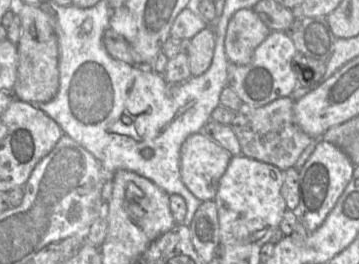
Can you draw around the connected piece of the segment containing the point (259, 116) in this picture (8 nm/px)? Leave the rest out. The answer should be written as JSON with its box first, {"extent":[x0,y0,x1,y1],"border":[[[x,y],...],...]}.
{"extent":[230,97,314,170],"border":[[[290,97],[278,98],[264,106],[243,103],[230,123],[239,141],[241,154],[281,170],[293,167],[304,149],[314,140],[296,122],[294,104],[295,100]]]}

